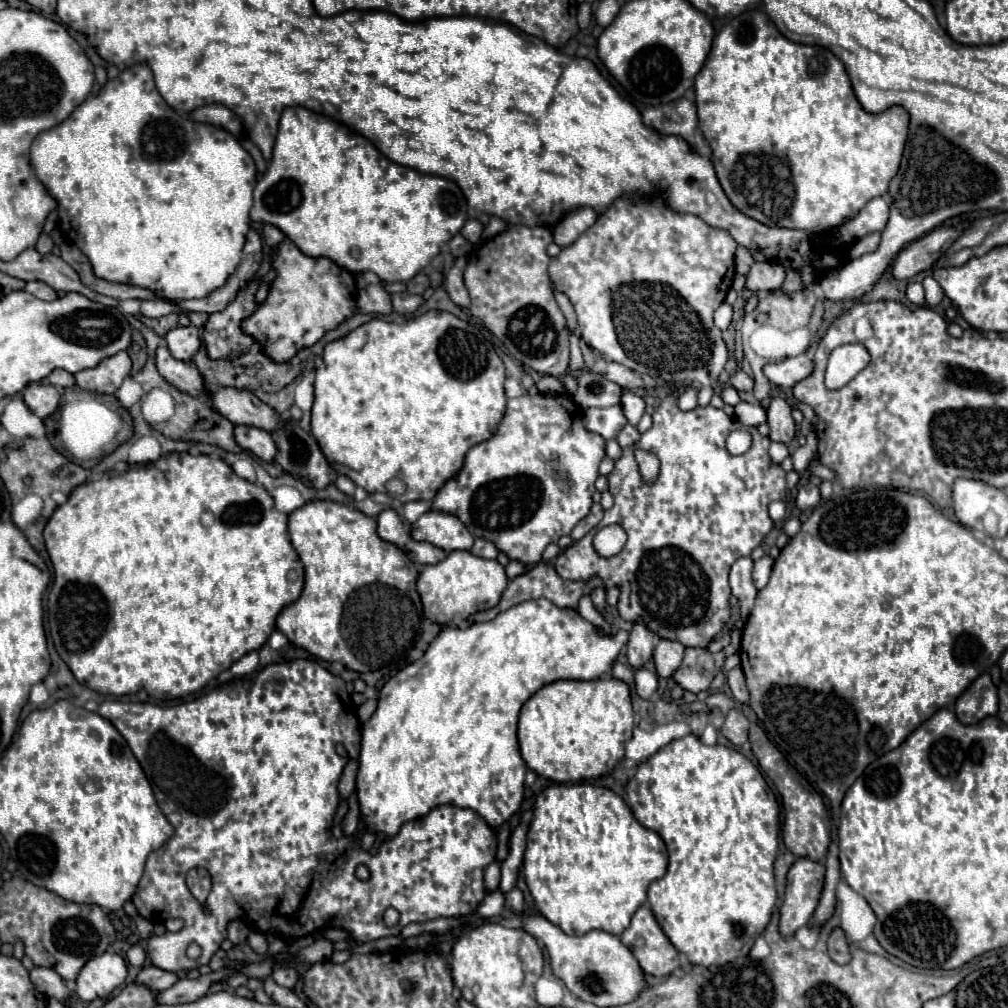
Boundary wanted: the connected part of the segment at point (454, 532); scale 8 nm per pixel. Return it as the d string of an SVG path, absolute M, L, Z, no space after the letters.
M441 510L425 512L411 526L411 536L415 540L431 542L437 548L443 548L445 552L471 550L475 540L473 534L465 528L465 524L457 516L441 512Z

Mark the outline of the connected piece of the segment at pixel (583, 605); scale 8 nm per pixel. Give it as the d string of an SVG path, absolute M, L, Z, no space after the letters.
M585 595L580 599L578 612L584 619L591 622L596 627L601 627L606 635L611 635L609 624L605 621L602 615L597 612L589 595Z

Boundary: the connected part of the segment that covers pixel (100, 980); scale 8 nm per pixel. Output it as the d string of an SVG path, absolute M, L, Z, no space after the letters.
M99 954L91 958L77 976L75 992L81 1000L91 1002L99 996L109 996L127 978L127 962L119 954Z

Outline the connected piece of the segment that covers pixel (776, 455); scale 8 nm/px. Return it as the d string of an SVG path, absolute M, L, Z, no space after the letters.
M771 442L771 448L769 448L769 456L771 456L771 460L773 462L777 462L777 464L781 464L785 458L787 458L787 446L785 444L781 444L781 442Z

